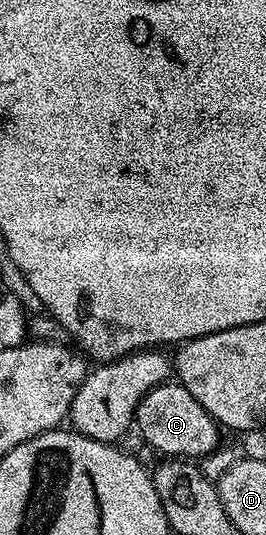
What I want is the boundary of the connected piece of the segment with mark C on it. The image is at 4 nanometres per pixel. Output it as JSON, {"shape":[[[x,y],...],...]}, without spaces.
{"shape":[[[178,382],[161,383],[149,390],[138,403],[135,424],[146,442],[169,458],[197,460],[213,453],[220,445],[218,423]]]}

